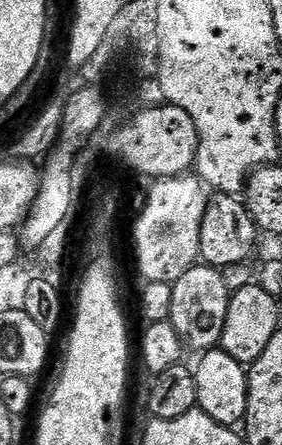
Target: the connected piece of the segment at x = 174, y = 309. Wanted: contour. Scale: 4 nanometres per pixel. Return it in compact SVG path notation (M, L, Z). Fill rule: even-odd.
M194 265L171 286L171 313L167 322L179 332L186 348L194 347L197 353L214 350L223 337L223 321L227 317L231 294L224 270L208 265Z

